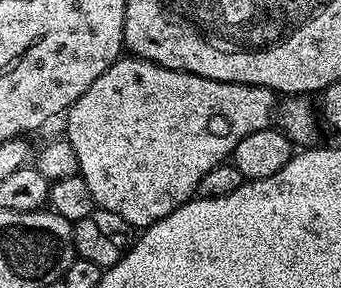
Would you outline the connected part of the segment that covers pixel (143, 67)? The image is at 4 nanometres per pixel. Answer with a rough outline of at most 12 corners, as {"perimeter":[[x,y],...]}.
{"perimeter":[[121,57],[68,108],[97,208],[199,192],[278,95]]}

